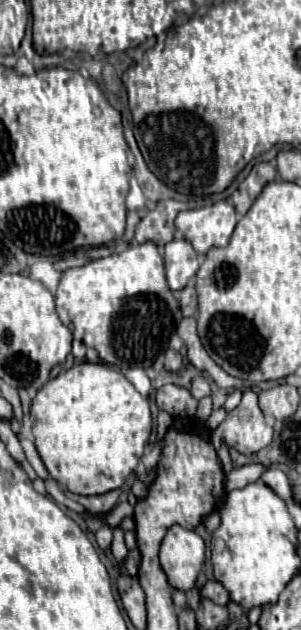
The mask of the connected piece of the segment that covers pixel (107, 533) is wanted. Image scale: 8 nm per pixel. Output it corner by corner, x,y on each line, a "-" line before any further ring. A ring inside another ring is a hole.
104,525
104,527
100,527
98,531
96,531
96,543
98,543
98,547
100,549
110,549
110,545
112,545
112,529
108,527
108,525

